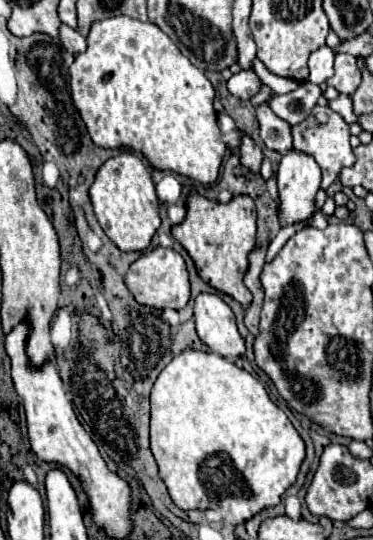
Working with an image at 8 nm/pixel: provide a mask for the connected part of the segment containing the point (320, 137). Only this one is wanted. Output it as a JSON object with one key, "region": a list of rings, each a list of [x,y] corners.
{"region":[[[316,105],[302,123],[292,127],[292,137],[294,137],[294,149],[314,157],[316,163],[320,165],[320,169],[322,169],[322,189],[328,189],[334,183],[334,179],[338,177],[342,167],[350,167],[356,161],[356,157],[352,153],[352,147],[348,143],[348,137],[350,137],[348,123],[338,113],[334,113],[330,107]]]}

